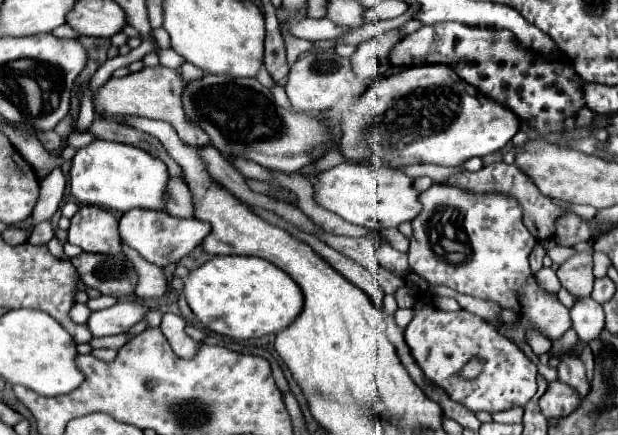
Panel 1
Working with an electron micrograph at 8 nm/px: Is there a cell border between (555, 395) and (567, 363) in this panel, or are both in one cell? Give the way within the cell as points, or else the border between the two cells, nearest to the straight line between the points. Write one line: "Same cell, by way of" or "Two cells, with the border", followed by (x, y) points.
Two cells, with the border (558, 381), (563, 382), (568, 386), (571, 386), (572, 388), (574, 388), (574, 390), (577, 390), (581, 401)

